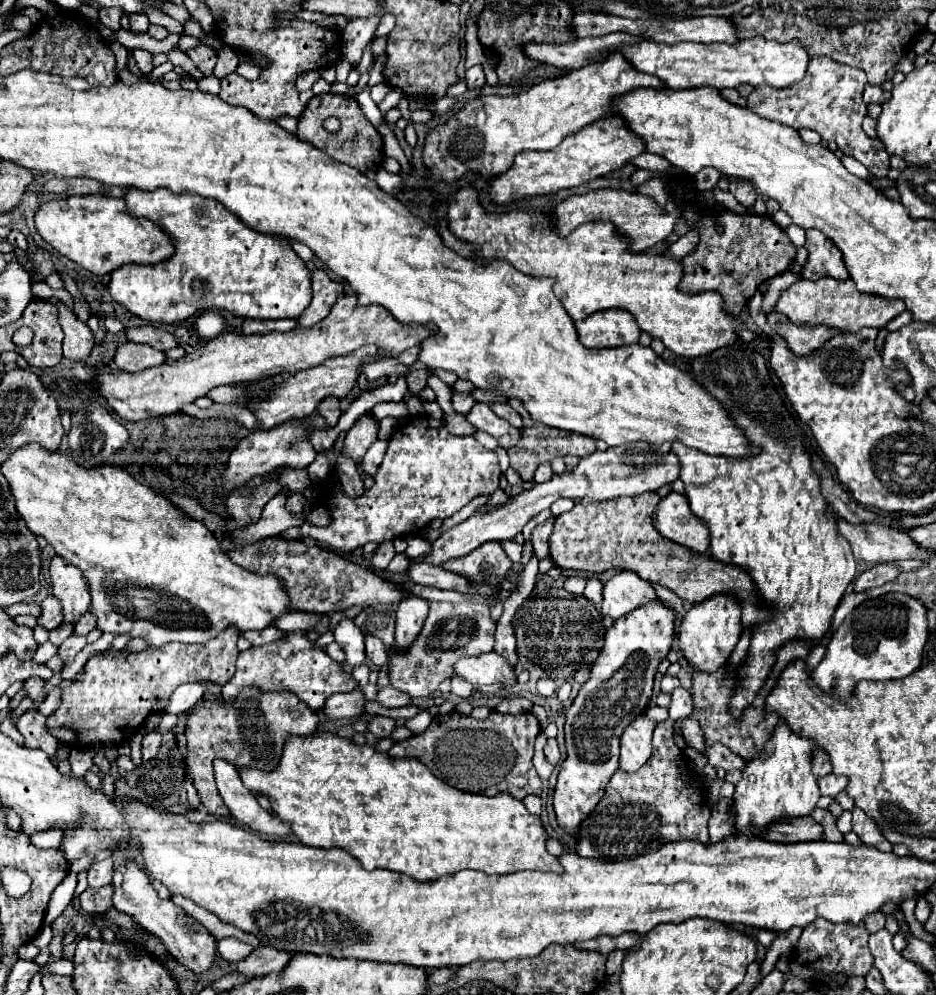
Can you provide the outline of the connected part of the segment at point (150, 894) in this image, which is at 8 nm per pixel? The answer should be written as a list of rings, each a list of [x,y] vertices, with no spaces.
[[[133,860],[127,862],[125,874],[115,872],[113,886],[115,886],[115,894],[113,894],[115,908],[125,914],[131,914],[135,918],[135,922],[139,922],[151,934],[155,934],[165,944],[165,948],[175,958],[179,958],[181,964],[191,968],[197,976],[203,976],[205,972],[217,968],[217,964],[215,964],[215,938],[193,916],[189,916],[185,910],[175,906],[171,900],[161,900],[157,896],[157,892],[153,890],[147,874]]]

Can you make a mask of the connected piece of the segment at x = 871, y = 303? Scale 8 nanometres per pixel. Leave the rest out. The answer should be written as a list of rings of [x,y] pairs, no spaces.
[[[821,278],[817,282],[811,280],[797,280],[793,286],[781,292],[777,300],[777,312],[785,314],[795,324],[825,324],[831,328],[839,328],[845,332],[859,332],[861,328],[883,328],[889,320],[899,316],[905,310],[905,302],[901,298],[877,298],[877,294],[861,294],[851,278],[837,280],[837,278]]]

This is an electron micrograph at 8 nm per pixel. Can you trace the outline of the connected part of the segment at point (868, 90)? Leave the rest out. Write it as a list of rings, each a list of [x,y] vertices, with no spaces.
[[[865,86],[865,92],[863,92],[863,100],[865,104],[883,104],[887,100],[887,92],[881,88],[881,86]]]

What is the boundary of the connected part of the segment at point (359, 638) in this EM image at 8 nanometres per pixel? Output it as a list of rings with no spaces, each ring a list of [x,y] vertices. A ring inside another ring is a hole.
[[[351,618],[341,620],[335,630],[333,630],[335,642],[341,646],[343,654],[345,654],[345,662],[351,666],[361,666],[367,664],[367,656],[365,656],[365,646],[363,646],[363,634],[359,628],[355,628]]]

